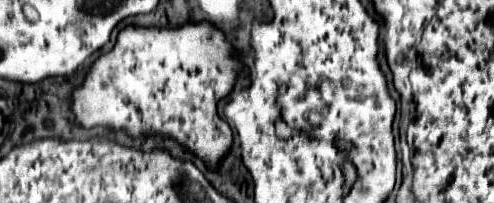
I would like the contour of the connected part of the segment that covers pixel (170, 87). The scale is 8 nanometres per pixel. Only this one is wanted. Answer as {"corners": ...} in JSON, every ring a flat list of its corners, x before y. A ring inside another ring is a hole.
{"corners":[[208,22,176,30,128,25,119,32,112,52,94,62,84,84,74,92,72,112,84,128,110,126,126,128,130,136,144,132,170,136,214,168,232,144,230,126,218,116,216,104,230,94,236,64,224,34]]}

